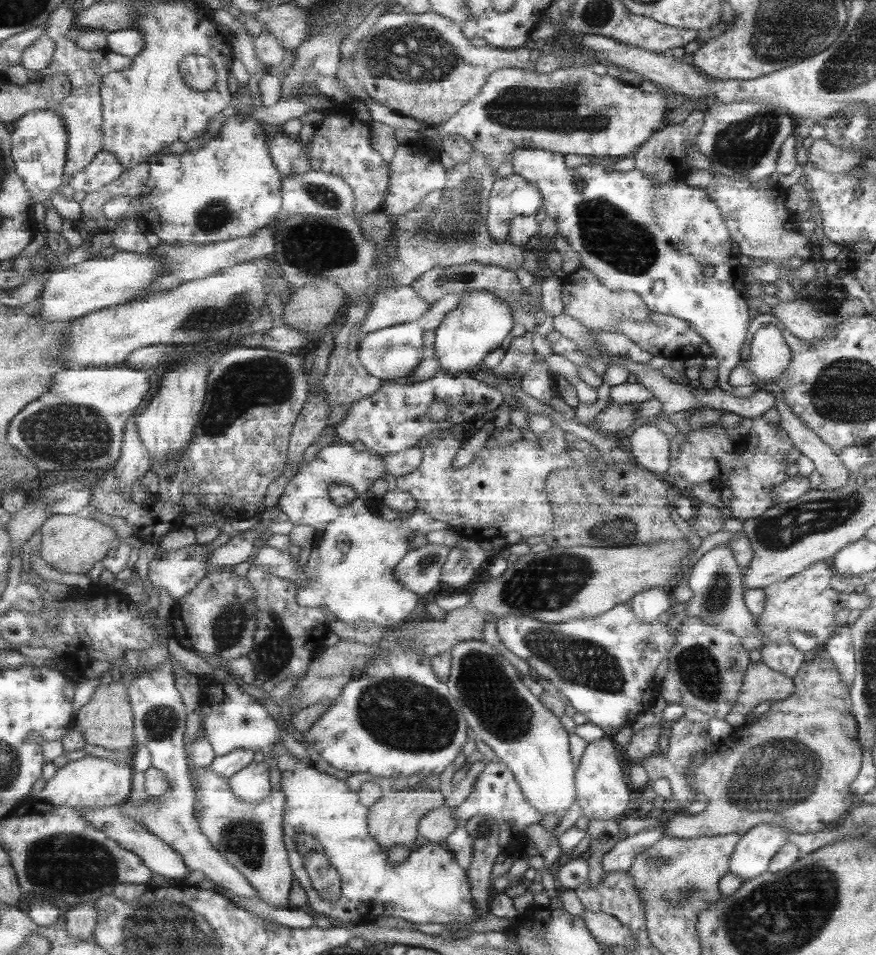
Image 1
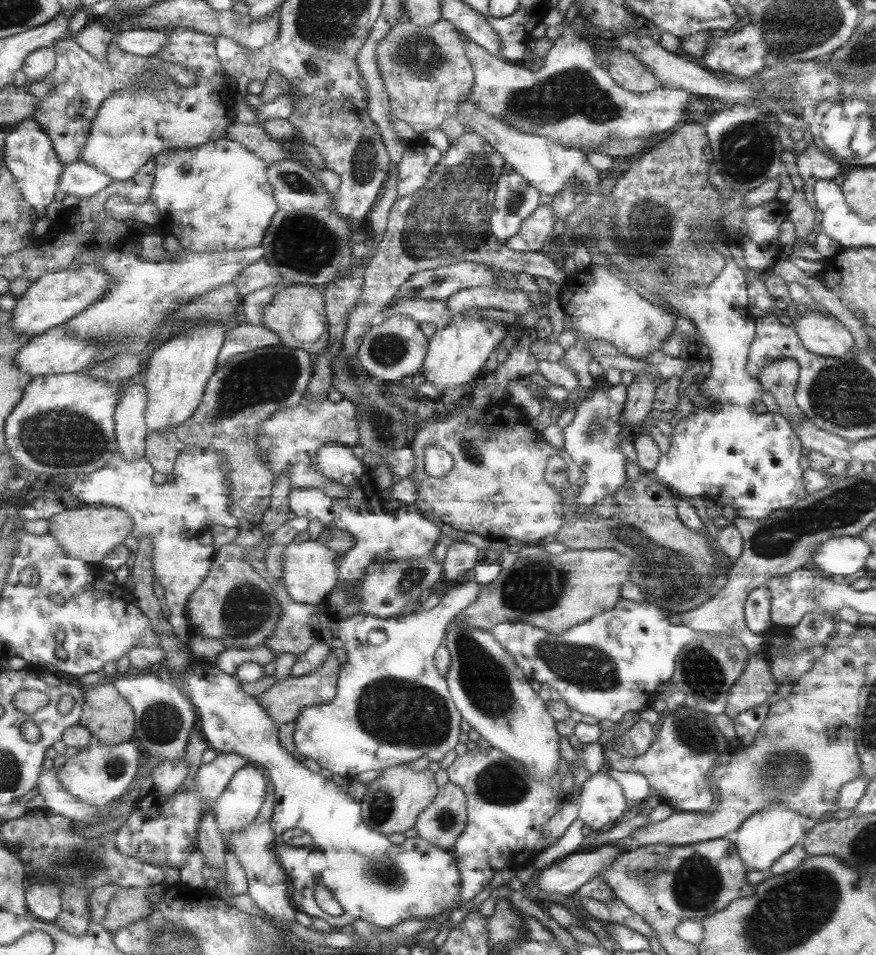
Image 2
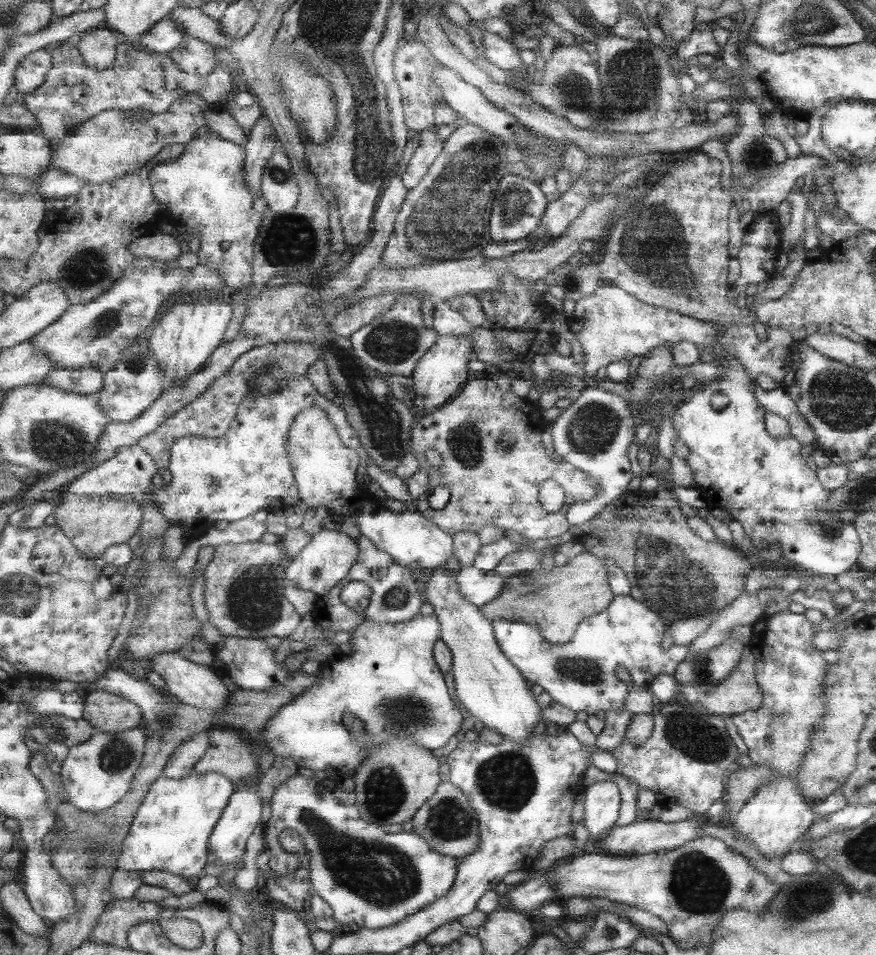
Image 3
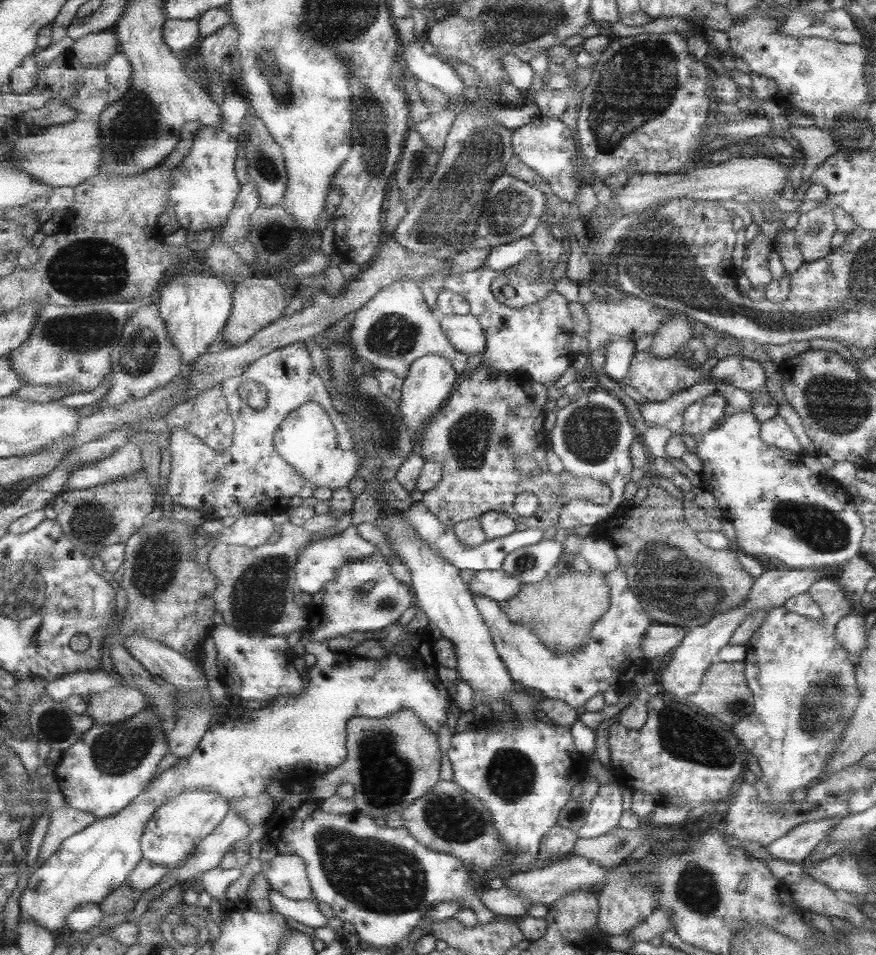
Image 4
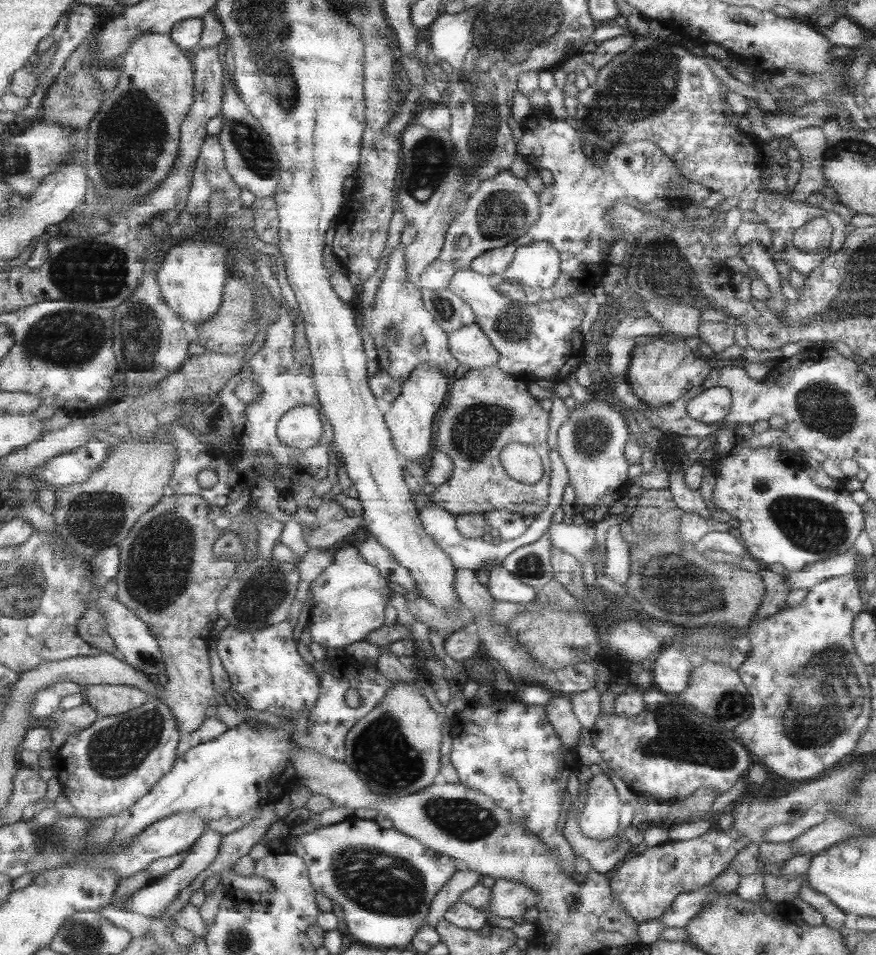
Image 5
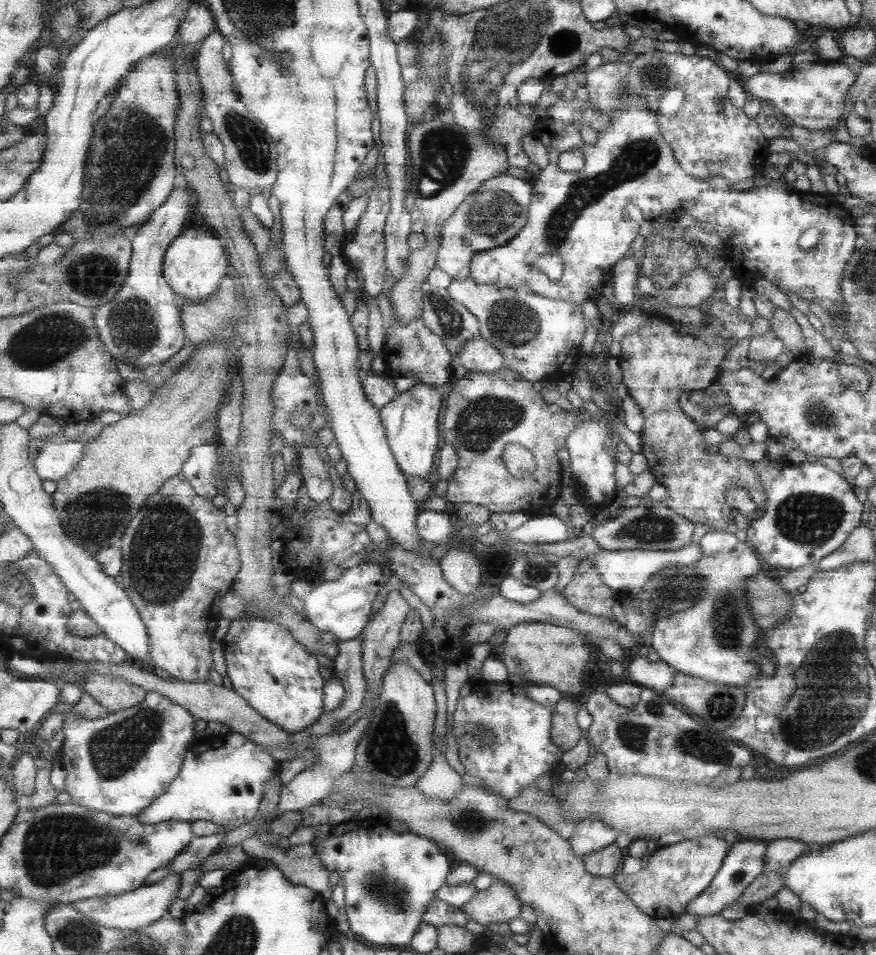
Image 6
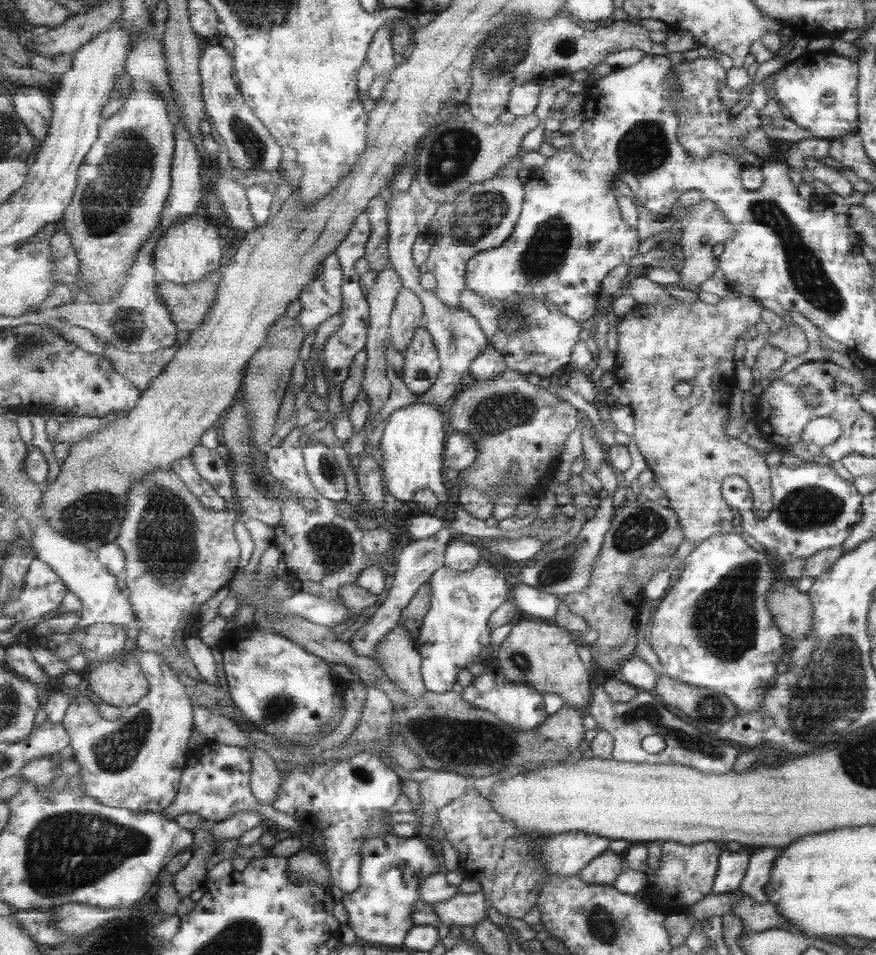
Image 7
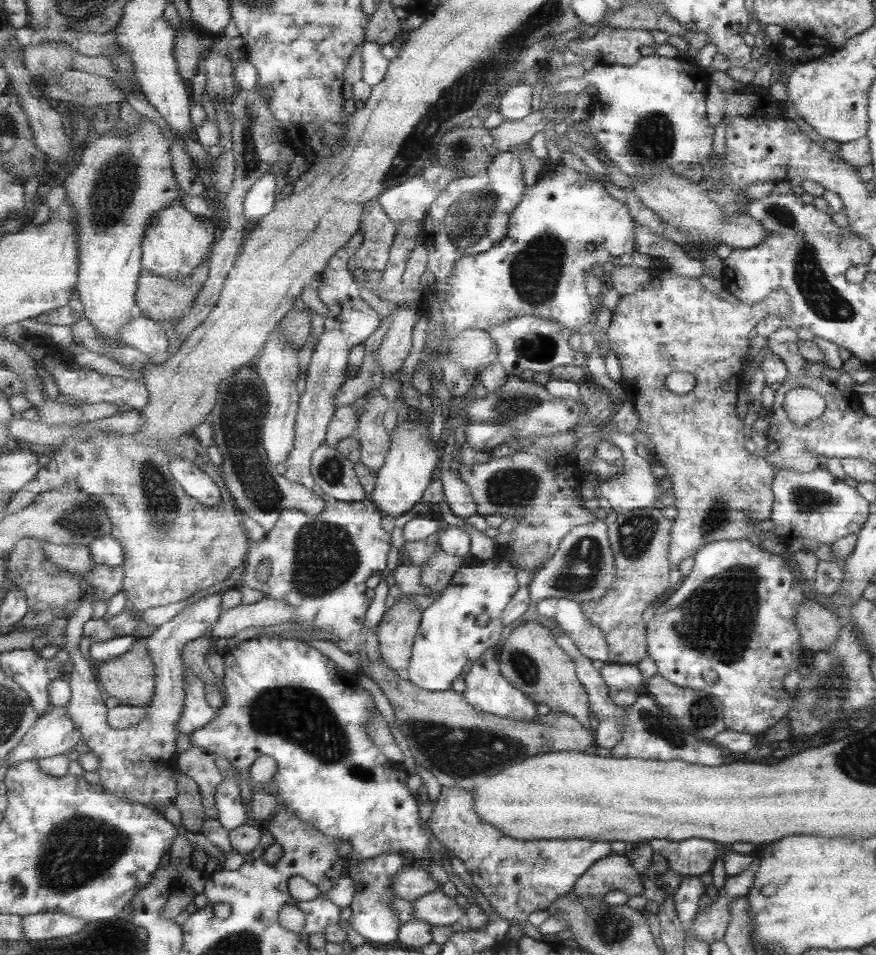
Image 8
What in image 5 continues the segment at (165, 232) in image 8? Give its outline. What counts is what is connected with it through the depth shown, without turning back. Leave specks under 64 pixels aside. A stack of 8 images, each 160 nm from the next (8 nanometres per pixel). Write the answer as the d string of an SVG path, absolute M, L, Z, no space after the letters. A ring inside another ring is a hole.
M192 238L180 241L163 257L156 277L168 301L184 321L184 327L192 336L198 326L211 320L221 308L227 280L227 254L231 251L219 244L201 244Z

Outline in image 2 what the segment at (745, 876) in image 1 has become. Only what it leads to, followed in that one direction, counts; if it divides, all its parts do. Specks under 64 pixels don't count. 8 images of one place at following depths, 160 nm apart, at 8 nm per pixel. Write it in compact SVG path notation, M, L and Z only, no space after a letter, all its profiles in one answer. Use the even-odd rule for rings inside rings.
M776 804L760 810L756 814L748 816L736 833L731 836L732 844L736 846L736 852L744 862L748 871L768 871L771 864L785 854L795 844L800 844L805 833L809 832L817 820L811 820L799 816L785 805Z

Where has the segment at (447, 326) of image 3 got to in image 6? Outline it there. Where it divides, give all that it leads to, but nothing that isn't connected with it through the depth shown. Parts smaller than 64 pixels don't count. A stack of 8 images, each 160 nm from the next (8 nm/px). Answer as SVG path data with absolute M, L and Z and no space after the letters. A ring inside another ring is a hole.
M481 334L463 343L459 362L468 372L473 373L491 374L506 367L504 353Z

